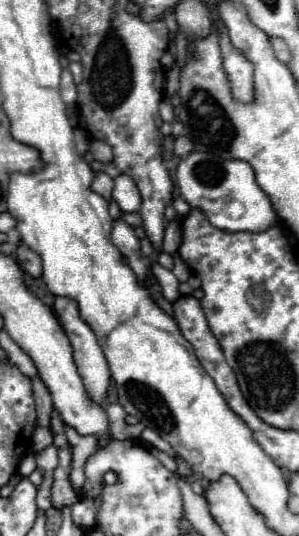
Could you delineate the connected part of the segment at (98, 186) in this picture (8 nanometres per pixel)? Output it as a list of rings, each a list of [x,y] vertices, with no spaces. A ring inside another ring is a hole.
[[[98,172],[94,182],[92,182],[92,190],[110,202],[112,200],[112,190],[114,190],[114,180],[106,172]]]

